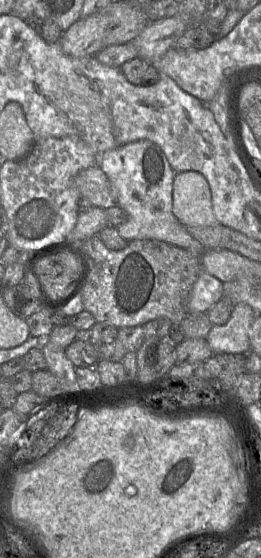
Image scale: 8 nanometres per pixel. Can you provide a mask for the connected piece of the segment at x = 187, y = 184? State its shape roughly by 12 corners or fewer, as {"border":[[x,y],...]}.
{"border":[[196,171],[174,175],[172,211],[184,227],[219,224]]}

